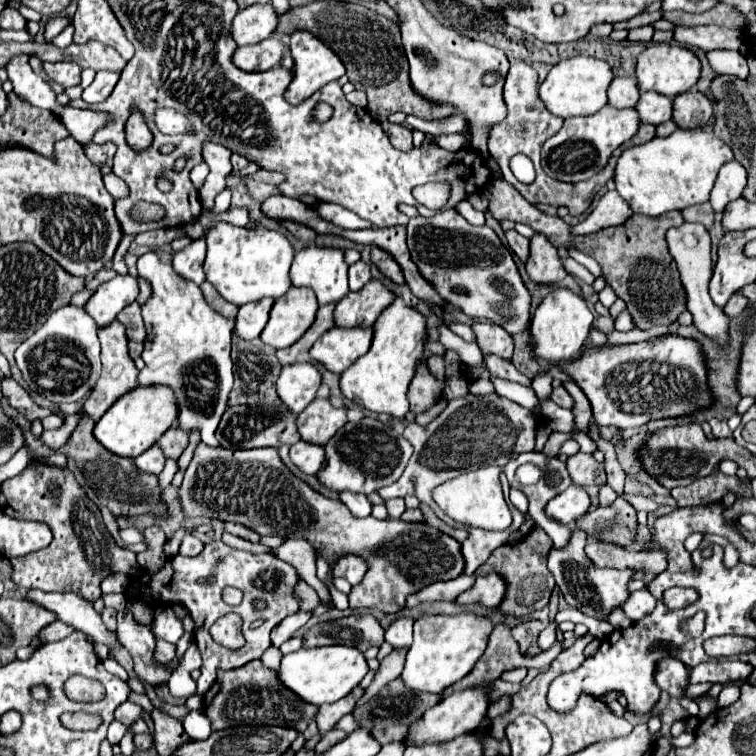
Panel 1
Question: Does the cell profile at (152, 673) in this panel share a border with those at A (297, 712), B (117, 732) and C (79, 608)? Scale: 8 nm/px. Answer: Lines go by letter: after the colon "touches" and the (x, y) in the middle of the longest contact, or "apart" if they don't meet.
A: apart
B: apart
C: touches (118, 639)

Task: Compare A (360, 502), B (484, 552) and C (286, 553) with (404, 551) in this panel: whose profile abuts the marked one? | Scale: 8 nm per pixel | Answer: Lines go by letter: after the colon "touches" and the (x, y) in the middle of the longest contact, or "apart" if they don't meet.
A: touches (351, 511)
B: touches (463, 558)
C: touches (305, 541)

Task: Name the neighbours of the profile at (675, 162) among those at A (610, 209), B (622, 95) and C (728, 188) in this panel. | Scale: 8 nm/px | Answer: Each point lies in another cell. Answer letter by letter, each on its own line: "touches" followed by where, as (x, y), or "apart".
A: touches (624, 200)
B: apart
C: touches (716, 177)

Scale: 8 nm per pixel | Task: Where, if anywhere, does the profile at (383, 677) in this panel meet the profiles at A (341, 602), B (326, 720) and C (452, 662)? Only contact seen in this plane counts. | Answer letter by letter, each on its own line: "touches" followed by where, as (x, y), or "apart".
A: apart
B: touches (360, 697)
C: touches (403, 664)

